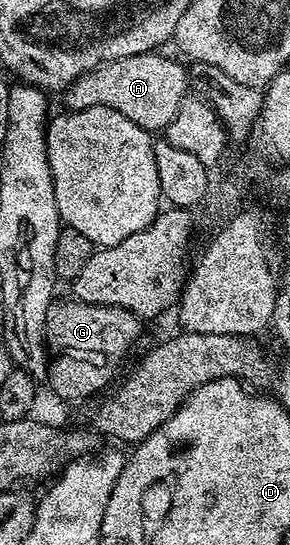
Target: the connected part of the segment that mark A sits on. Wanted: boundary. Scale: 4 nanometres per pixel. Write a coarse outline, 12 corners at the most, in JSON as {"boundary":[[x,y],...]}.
{"boundary":[[159,51],[98,66],[64,89],[71,111],[110,106],[156,134],[190,72]]}

